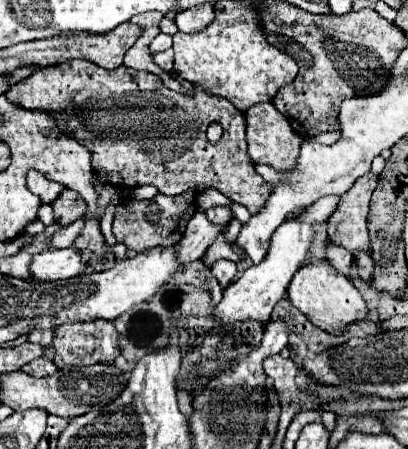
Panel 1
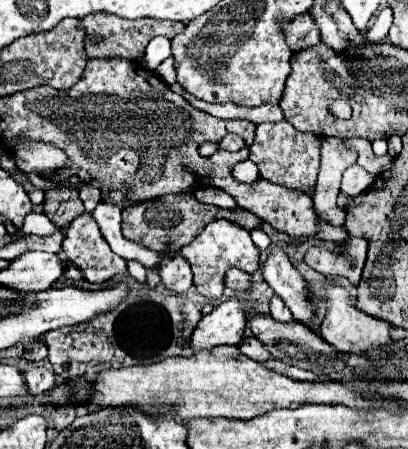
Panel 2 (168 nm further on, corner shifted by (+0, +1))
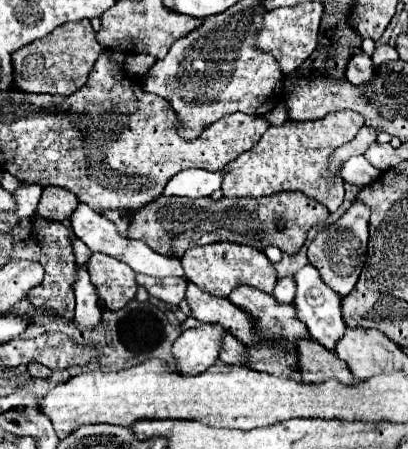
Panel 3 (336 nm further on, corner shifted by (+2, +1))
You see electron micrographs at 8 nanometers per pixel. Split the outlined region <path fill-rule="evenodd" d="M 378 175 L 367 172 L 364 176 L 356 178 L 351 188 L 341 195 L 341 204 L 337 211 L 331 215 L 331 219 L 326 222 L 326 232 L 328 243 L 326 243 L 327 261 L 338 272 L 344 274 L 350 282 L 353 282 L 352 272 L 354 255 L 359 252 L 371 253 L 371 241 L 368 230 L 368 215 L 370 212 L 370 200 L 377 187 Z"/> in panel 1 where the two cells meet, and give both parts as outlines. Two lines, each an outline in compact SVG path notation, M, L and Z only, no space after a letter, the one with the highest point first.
M370 171L356 178L351 188L341 195L339 208L325 224L328 243L345 248L351 255L371 253L368 215L377 183L378 175Z
M326 243L326 255L327 261L333 268L336 268L338 272L344 274L350 282L353 282L353 277L350 275L352 272L354 255L348 252L345 248L341 246L335 246L330 243Z

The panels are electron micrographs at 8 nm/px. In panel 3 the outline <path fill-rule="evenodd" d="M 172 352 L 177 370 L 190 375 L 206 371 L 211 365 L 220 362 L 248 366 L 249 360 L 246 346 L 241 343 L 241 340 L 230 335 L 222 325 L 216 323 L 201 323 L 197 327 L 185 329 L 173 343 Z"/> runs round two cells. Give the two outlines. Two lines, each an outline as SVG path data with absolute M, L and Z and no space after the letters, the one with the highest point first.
M201 323L185 329L173 343L172 352L177 370L196 375L218 363L223 336L227 330L216 323Z
M229 332L222 338L222 351L218 363L248 366L249 354L247 353L246 346L241 343L241 340L236 339Z

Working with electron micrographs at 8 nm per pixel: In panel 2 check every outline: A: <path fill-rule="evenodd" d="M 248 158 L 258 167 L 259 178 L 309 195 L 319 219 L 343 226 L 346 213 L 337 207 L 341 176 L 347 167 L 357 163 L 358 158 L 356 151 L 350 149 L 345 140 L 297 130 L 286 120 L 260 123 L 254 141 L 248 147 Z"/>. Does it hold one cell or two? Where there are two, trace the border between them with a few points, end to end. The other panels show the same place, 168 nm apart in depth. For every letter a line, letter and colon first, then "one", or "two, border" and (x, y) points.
A: two, border (324, 137), (319, 149), (319, 170), (312, 197)

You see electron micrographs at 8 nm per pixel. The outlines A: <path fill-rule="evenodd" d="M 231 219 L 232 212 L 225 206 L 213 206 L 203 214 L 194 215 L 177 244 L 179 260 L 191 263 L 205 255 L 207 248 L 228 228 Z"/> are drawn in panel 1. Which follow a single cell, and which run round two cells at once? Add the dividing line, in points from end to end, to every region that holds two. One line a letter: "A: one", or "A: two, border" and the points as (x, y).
A: two, border (203, 214), (215, 222), (227, 222)

